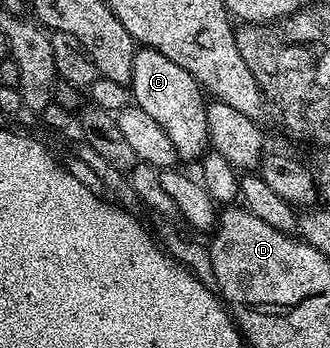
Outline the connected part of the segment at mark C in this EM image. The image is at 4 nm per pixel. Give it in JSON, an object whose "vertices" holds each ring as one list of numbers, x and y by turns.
{"vertices":[[148,48,138,49,133,61,133,81,131,83,132,101,147,116,152,116,171,136,171,144,177,149,178,159,200,159,209,146,209,129,207,128,207,105,203,87,194,80,187,68,179,68,175,60,167,60,163,52]]}

